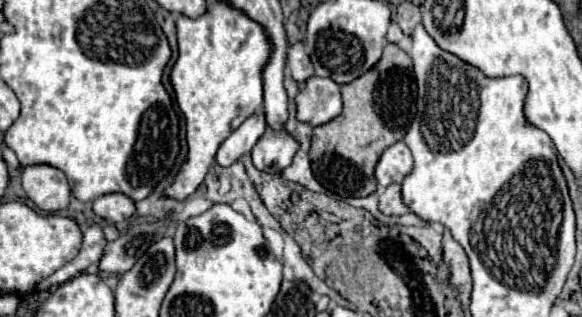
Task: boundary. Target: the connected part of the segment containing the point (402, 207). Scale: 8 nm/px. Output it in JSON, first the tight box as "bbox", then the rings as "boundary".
{"bbox":[380,184,410,216],"boundary":[[[390,184],[386,190],[382,190],[382,194],[380,194],[380,210],[386,216],[400,216],[400,214],[410,212],[410,208],[402,200],[400,184]]]}

